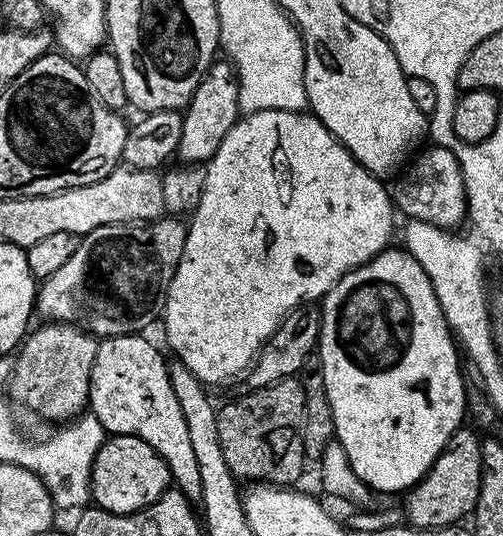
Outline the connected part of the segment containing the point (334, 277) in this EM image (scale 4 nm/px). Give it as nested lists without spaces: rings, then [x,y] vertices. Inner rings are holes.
[[[270,109],[269,111],[257,111],[256,113],[248,113],[240,116],[235,125],[229,131],[229,135],[225,135],[225,139],[221,139],[221,147],[217,147],[217,151],[211,157],[211,160],[206,162],[207,174],[205,175],[205,191],[201,191],[201,199],[199,205],[195,208],[195,212],[190,214],[189,222],[186,226],[187,238],[185,239],[185,247],[181,255],[181,263],[177,263],[177,271],[173,275],[173,279],[169,283],[169,291],[167,292],[167,301],[163,305],[161,314],[161,326],[167,332],[167,341],[171,344],[171,349],[175,352],[174,356],[182,361],[185,367],[189,367],[189,371],[193,371],[193,375],[197,375],[197,379],[202,381],[204,386],[212,387],[211,385],[219,385],[222,381],[227,381],[230,377],[235,377],[239,372],[242,374],[258,357],[263,344],[279,330],[280,323],[285,320],[289,314],[298,309],[301,305],[318,302],[327,292],[336,285],[343,276],[349,271],[353,271],[357,267],[361,267],[367,261],[372,261],[377,254],[382,253],[384,249],[392,244],[391,232],[395,229],[395,217],[397,218],[397,210],[393,204],[392,194],[389,192],[380,178],[374,177],[368,169],[361,163],[357,163],[357,159],[346,149],[345,146],[331,134],[325,126],[317,120],[310,112],[307,111],[285,111],[284,109]]]

